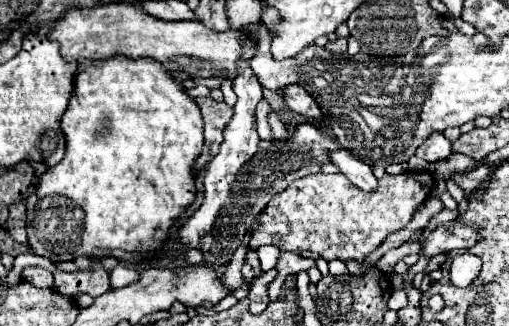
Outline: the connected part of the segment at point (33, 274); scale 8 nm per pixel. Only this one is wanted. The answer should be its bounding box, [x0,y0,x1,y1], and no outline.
[22,268,54,288]

